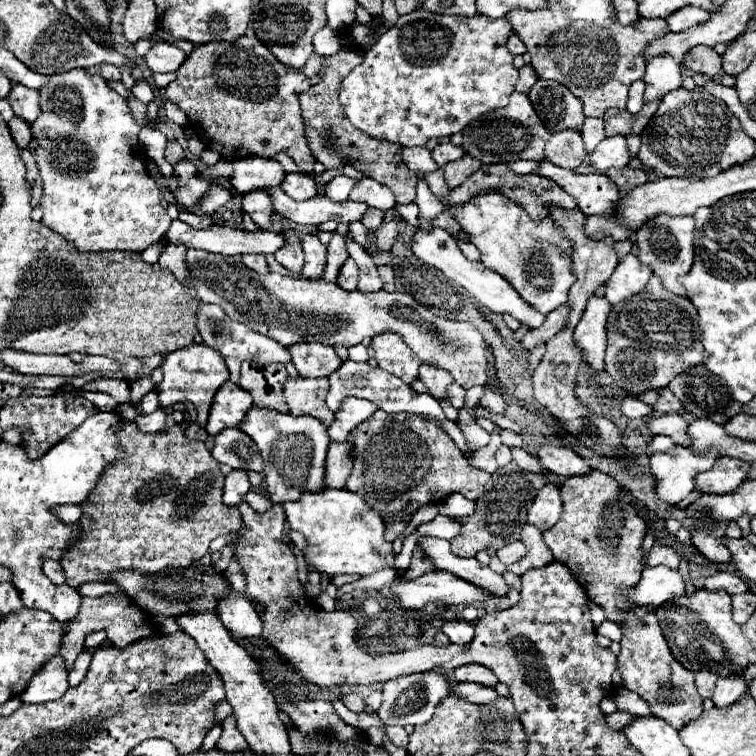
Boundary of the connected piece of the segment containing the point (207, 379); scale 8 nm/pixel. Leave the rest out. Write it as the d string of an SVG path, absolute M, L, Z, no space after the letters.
M190 344L186 348L180 348L180 350L168 354L162 362L162 370L164 370L164 378L162 378L160 386L156 388L160 406L172 407L177 402L186 399L194 404L194 408L198 412L196 424L200 428L204 428L216 390L228 380L228 368L226 368L222 356L216 350L208 348L206 344Z

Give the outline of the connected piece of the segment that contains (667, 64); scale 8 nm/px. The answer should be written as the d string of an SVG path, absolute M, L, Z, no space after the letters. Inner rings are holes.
M670 56L652 58L646 64L646 74L642 80L646 82L646 94L644 94L646 104L654 100L662 100L664 94L682 86L680 68Z

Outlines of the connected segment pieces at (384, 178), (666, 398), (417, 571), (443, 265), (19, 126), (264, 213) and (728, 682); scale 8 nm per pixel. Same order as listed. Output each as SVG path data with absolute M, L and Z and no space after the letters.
M338 50L332 56L318 56L312 54L306 62L306 66L302 68L304 76L310 80L312 76L320 76L318 84L310 86L308 92L304 92L300 96L300 106L302 106L302 118L306 124L306 142L308 148L312 150L312 156L326 168L342 168L346 164L354 166L356 170L360 170L362 174L366 174L368 178L378 180L380 184L388 186L398 204L410 204L416 198L416 182L418 176L402 162L402 146L400 144L392 144L386 140L376 140L372 136L368 136L366 132L360 132L356 126L350 124L350 120L344 116L342 104L338 102L338 90L340 90L340 82L342 78L362 62L362 54L354 52L354 50Z
M666 388L666 392L662 390L660 400L654 404L654 412L658 414L666 414L666 412L678 412L678 414L686 414L688 410L684 410L684 406L676 400L676 396Z
M420 548L414 550L414 556L412 556L412 564L410 564L410 572L404 576L404 578L418 578L420 574L428 572L428 570L434 570L432 562L424 562L424 552Z
M434 228L430 232L422 232L418 230L414 236L414 244L412 244L412 252L424 260L426 264L442 270L450 280L454 280L456 284L460 284L464 290L468 290L480 304L484 304L486 308L490 308L496 314L510 314L514 316L518 322L528 324L530 328L540 328L546 322L546 316L536 312L536 308L524 304L522 296L512 288L512 284L508 284L508 280L504 280L500 274L488 270L482 262L470 262L460 248L456 246L456 240L452 238L450 232L442 230L442 228Z
M14 116L14 118L8 122L8 128L10 128L12 138L14 138L14 142L18 144L18 148L24 150L24 148L30 144L30 140L32 140L32 132L30 132L28 124L26 124L24 120L20 120L20 118Z
M256 188L244 194L242 200L242 208L246 214L250 214L250 218L260 226L260 230L268 230L272 220L272 202L268 196L268 188Z
M738 670L734 674L720 674L712 700L716 706L728 706L728 704L736 702L746 690L748 690L748 686L746 686L742 670Z

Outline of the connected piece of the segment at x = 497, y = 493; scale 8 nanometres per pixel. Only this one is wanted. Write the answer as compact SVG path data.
M510 462L502 468L498 468L492 474L490 482L484 486L484 494L476 500L474 516L458 518L462 522L462 532L450 542L452 552L456 556L468 556L470 558L488 546L494 546L498 550L510 542L516 542L522 526L526 524L526 514L532 506L532 500L544 484L546 482L540 474L522 470L516 462Z

